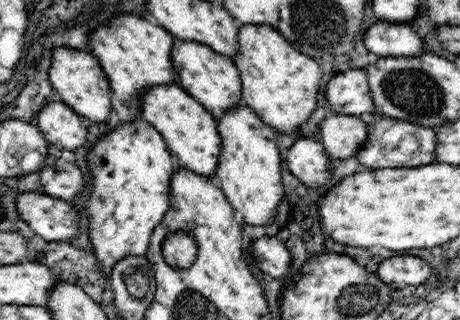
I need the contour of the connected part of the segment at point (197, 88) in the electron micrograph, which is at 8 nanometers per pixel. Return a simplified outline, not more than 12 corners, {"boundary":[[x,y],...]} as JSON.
{"boundary":[[175,40],[179,86],[216,119],[242,104],[233,59]]}

